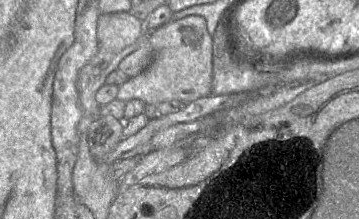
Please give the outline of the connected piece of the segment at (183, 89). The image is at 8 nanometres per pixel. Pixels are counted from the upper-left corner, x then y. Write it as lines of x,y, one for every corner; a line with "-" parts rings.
201,16
170,20
148,34
154,58
140,74
119,86
117,98
124,103
139,99
145,104
178,100
189,103
212,93
213,36

